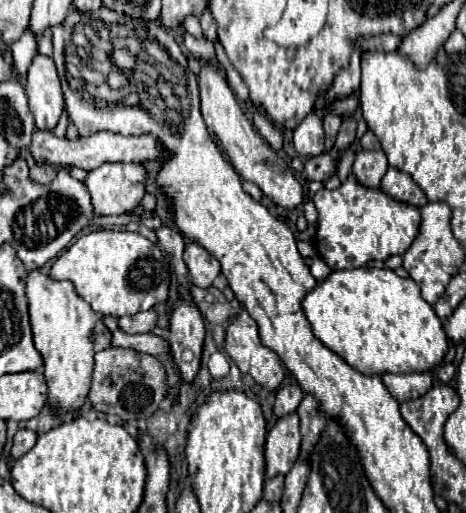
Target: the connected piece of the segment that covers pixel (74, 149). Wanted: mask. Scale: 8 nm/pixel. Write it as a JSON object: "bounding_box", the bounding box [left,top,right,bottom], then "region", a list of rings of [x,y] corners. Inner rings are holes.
{"bounding_box":[28,130,162,172],"region":[[[36,130],[32,136],[32,142],[28,146],[28,154],[34,162],[42,160],[52,166],[78,166],[84,168],[86,172],[106,164],[106,162],[144,162],[144,160],[160,160],[162,150],[160,144],[150,136],[122,136],[122,134],[112,134],[112,132],[96,132],[88,138],[56,138],[52,132],[42,132]]]}

